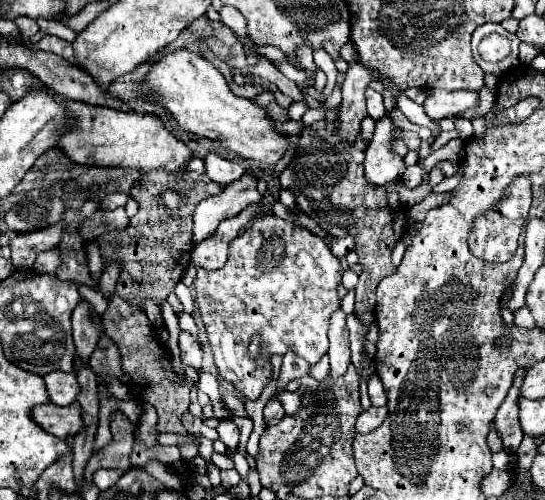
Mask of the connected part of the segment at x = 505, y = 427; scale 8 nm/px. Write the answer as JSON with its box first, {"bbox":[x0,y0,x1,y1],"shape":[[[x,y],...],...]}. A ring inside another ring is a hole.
{"bbox":[495,379,521,453],"shape":[[[517,379],[513,381],[513,387],[509,389],[505,401],[501,403],[495,419],[495,429],[503,441],[503,449],[507,453],[515,453],[517,447],[521,445],[521,427],[517,423]]]}

